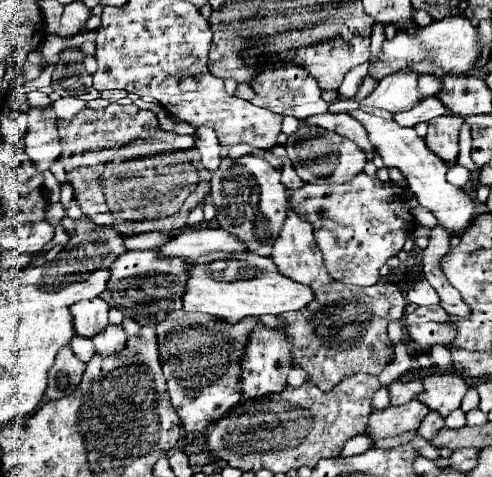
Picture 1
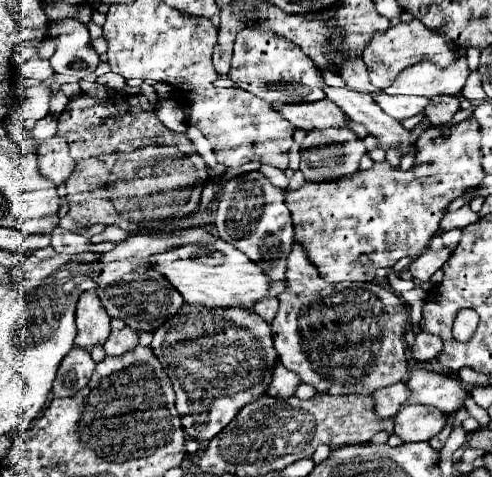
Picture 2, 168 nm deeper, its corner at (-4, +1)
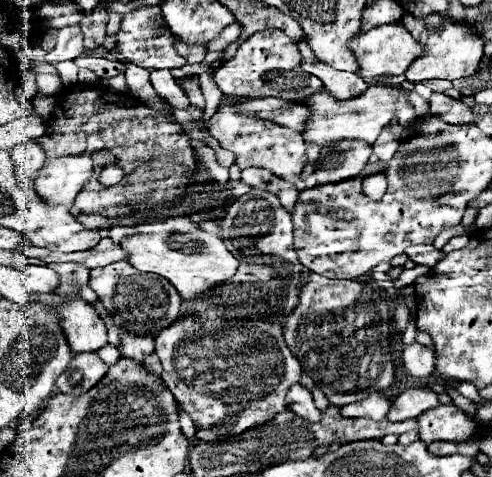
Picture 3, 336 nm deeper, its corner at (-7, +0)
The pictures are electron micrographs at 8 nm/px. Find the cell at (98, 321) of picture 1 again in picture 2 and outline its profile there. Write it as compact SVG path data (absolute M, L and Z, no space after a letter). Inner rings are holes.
M95 291L83 293L79 297L75 319L77 319L77 337L75 337L77 347L91 349L93 345L103 345L105 337L109 337L111 333L111 317Z

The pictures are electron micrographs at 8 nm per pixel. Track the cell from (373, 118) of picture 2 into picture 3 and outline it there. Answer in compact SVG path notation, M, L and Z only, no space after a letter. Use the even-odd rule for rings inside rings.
M302 60L302 70L318 76L322 80L322 84L332 92L334 98L340 100L348 100L354 98L356 94L362 94L362 90L368 88L368 84L352 72L344 72L344 70L336 70L334 66L328 66L320 60Z

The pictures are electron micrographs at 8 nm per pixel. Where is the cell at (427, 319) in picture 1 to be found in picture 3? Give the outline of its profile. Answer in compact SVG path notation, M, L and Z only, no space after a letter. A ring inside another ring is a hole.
M414 342L412 346L406 346L402 352L402 370L410 378L426 378L434 370L434 360L434 350Z

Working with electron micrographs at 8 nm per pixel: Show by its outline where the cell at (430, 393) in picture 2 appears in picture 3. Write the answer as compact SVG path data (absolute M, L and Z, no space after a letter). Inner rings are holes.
M410 388L406 392L402 392L396 400L392 400L392 408L386 416L386 420L390 422L402 422L408 418L418 418L420 414L424 414L430 408L436 408L438 402L438 394L432 390L422 390L422 388Z

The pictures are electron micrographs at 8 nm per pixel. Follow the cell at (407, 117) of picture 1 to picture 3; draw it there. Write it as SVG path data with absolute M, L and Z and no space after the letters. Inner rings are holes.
M368 86L364 94L344 102L334 100L334 96L326 88L320 88L312 96L308 96L304 104L312 112L302 130L304 142L314 142L320 148L338 140L364 140L372 144L378 138L382 126L386 126L390 120L398 120L404 128L412 128L416 122L416 112L408 102L408 92L402 92L402 88L394 86Z

